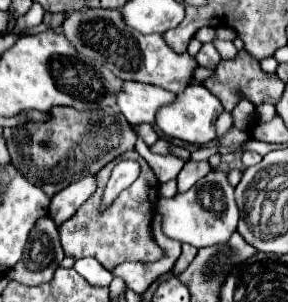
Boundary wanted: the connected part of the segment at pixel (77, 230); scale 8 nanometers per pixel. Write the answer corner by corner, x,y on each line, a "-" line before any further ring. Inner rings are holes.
128,151
111,161
97,173
97,191
77,209
77,213
67,219
63,225
59,225
59,235
61,235
61,245
67,257
73,259
83,259
83,257
95,257
105,269
113,271
119,263
123,261
159,261
163,257
161,247
149,237
149,223
157,205
157,177
151,171
151,167
147,165
147,161
137,153
137,151
-
122,159
132,159
141,163
141,175
137,177
137,181
125,189
115,201
113,205
99,215
99,203
101,203
101,195
105,189
105,183
109,179
111,169
115,167
115,163
119,163

